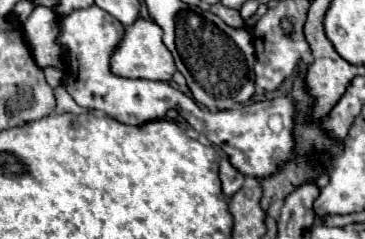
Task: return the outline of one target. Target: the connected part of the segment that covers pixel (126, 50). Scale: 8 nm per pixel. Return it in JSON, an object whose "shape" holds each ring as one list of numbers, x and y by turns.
{"shape":[[137,18,131,26,125,26,123,38,111,54,111,72,121,78,145,78,145,80,165,80,169,82,176,72,173,56,163,44,163,32,153,20]]}

